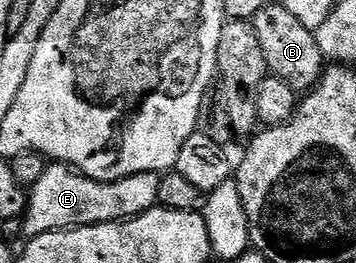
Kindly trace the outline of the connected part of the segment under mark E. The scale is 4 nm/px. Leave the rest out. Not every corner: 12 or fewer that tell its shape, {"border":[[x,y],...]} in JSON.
{"border":[[47,163],[28,190],[27,237],[143,216],[162,176],[93,180]]}

